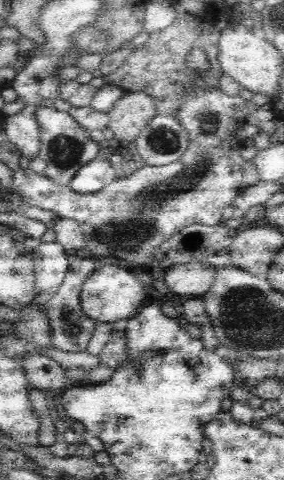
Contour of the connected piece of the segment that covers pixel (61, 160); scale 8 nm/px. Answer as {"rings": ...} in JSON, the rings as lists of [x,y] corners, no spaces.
{"rings":[[[39,105],[36,119],[40,128],[39,157],[45,162],[44,176],[59,188],[69,187],[71,179],[83,165],[101,156],[100,144],[95,142],[87,129],[84,129],[68,111],[43,108]]]}

